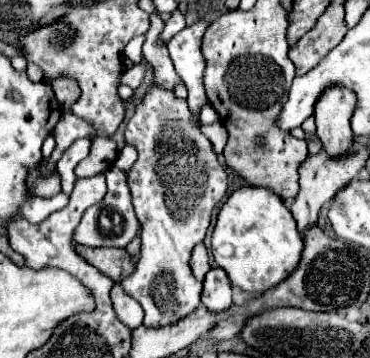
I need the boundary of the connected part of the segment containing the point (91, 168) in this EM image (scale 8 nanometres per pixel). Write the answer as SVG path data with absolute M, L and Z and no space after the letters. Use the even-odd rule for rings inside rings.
M94 137L90 145L90 155L76 165L74 173L78 179L94 177L96 173L108 169L114 163L114 157L118 157L116 143L110 137Z

